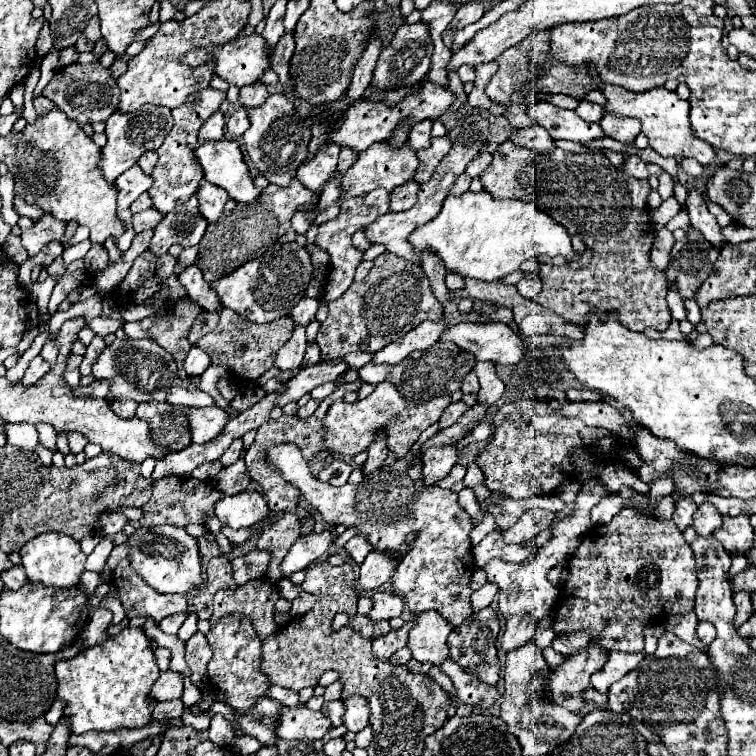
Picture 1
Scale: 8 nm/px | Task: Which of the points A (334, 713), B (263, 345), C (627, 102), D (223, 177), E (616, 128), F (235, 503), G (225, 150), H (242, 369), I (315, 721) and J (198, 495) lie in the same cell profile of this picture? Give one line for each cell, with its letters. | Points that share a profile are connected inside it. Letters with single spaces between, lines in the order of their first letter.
A
B H
C
D G
E
F
I
J

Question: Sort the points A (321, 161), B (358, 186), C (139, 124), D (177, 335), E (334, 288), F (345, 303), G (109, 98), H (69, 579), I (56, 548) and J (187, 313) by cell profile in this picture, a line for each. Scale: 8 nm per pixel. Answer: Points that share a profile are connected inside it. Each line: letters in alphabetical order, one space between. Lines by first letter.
A
B
C
D J
E
F
G
H I

